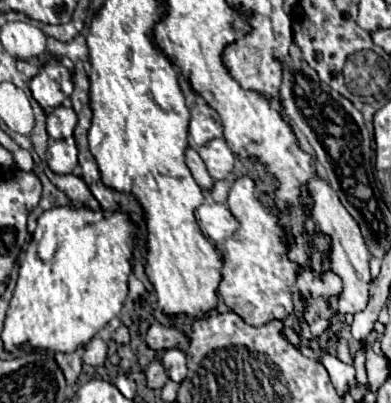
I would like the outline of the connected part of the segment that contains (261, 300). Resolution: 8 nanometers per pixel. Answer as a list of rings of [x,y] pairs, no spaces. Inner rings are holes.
[[[242,176],[232,184],[228,206],[240,222],[240,228],[232,238],[218,244],[224,252],[222,282],[218,292],[226,306],[250,326],[284,320],[294,312],[292,286],[296,282],[296,266],[286,256],[286,236],[270,210],[256,198],[254,180],[250,176]]]

